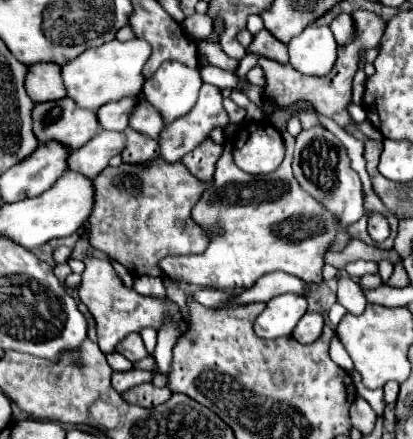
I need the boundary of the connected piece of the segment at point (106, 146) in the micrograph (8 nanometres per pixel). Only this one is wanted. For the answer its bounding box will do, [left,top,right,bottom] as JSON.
[68,132,124,178]

